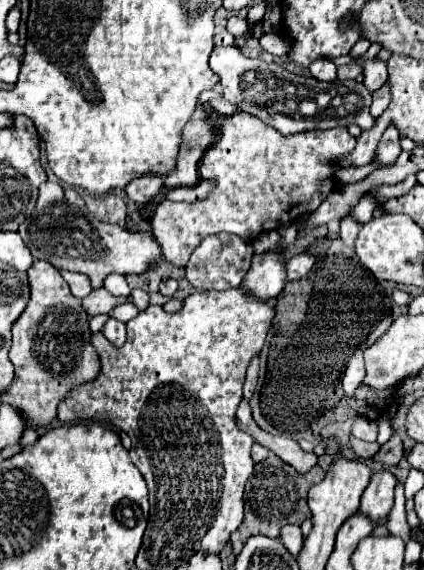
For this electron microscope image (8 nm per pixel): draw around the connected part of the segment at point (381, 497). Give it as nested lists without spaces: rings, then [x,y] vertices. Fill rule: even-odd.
[[[389,471],[373,473],[369,487],[365,489],[361,497],[361,513],[369,517],[375,525],[385,525],[387,515],[393,509],[393,489],[397,485],[397,479]]]

